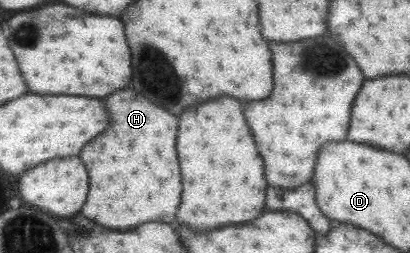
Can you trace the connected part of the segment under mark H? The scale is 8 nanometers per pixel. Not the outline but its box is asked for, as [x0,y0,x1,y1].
[79,89,181,231]

